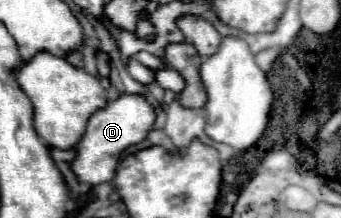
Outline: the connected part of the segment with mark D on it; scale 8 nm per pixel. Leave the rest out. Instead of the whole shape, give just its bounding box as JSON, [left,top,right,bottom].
[71,94,155,186]

